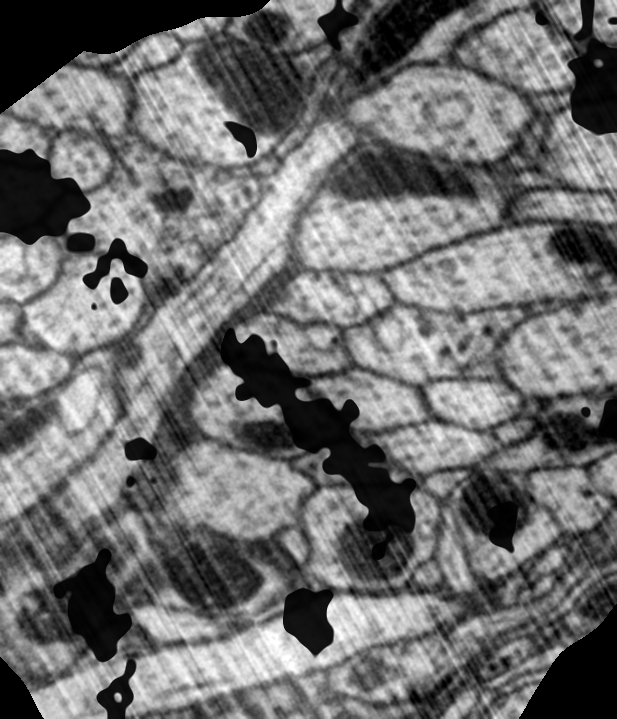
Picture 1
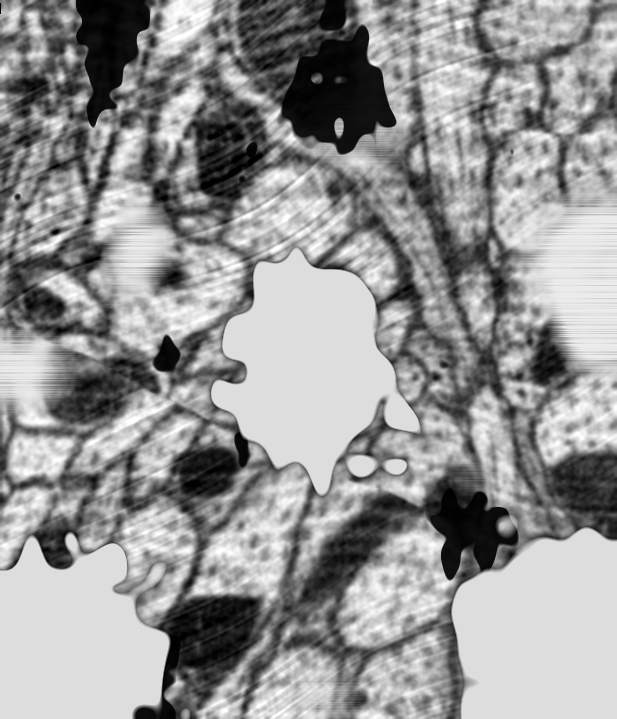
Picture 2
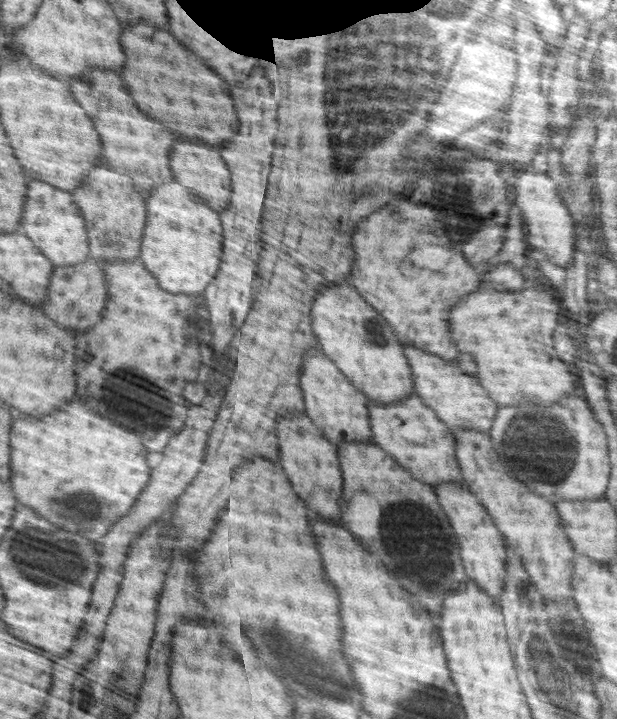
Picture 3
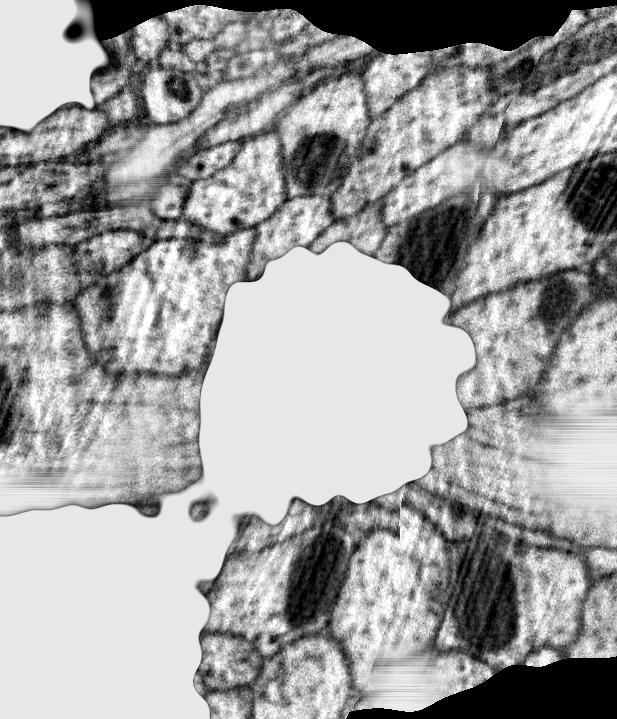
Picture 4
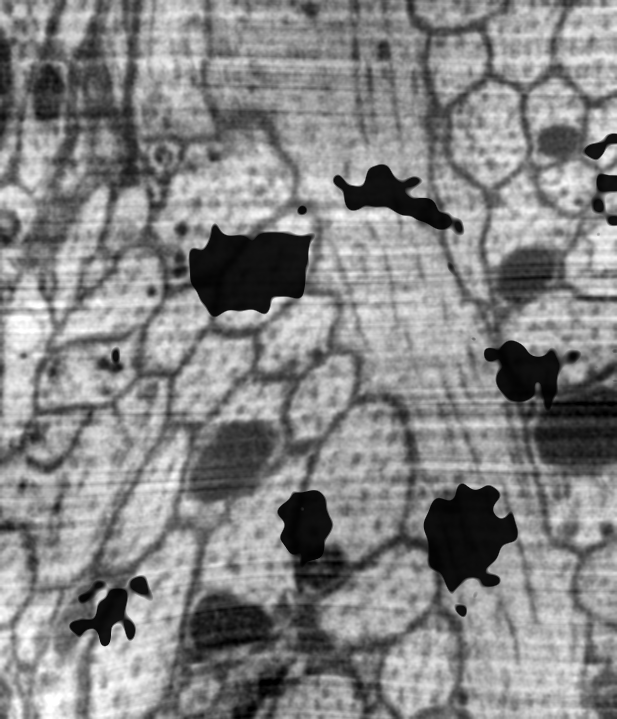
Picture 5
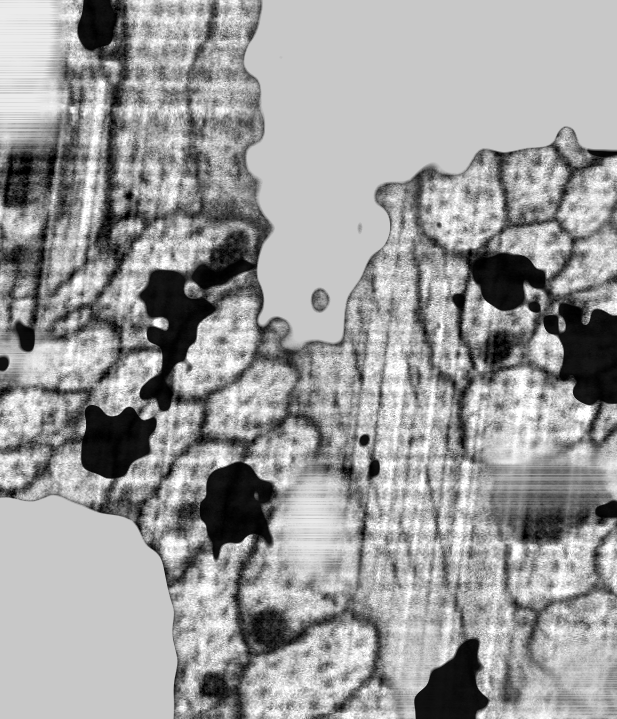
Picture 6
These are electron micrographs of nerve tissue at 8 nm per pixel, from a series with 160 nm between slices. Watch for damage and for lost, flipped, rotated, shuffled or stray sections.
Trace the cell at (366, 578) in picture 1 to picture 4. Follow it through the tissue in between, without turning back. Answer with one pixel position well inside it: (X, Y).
(241, 195)

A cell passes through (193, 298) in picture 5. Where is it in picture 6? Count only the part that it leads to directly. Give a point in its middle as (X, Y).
(114, 400)

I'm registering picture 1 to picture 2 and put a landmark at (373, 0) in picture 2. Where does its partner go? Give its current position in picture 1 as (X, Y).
(55, 533)

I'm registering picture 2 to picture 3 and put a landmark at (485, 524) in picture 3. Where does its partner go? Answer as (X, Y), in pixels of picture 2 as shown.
(129, 464)

